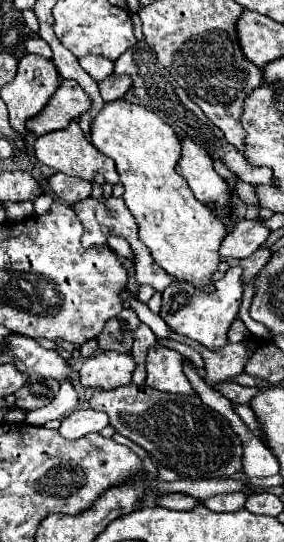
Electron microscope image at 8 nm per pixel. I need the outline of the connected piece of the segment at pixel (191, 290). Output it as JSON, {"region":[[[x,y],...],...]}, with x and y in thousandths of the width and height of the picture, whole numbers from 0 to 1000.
{"region":[[[806,493],[792,511],[757,522],[750,541],[722,541],[708,533],[687,533],[673,522],[609,518],[574,537],[574,566],[567,566],[560,581],[609,611],[673,622],[736,644],[785,640],[799,633],[799,607],[835,589],[835,577],[849,566],[849,552],[856,552],[849,511],[856,511],[849,493]]]}

